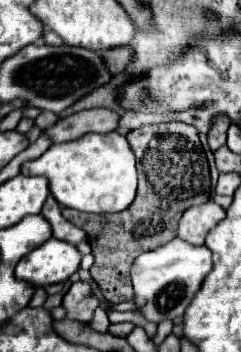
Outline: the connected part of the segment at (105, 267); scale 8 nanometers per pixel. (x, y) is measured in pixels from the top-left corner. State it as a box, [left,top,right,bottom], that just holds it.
[63,121,211,303]

